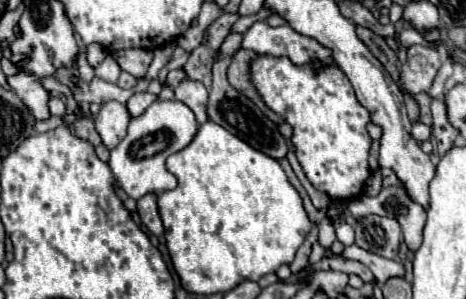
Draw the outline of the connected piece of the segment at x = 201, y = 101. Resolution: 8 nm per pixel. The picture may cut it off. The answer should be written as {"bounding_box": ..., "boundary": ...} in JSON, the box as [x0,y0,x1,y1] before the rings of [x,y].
{"bounding_box":[174,79,208,125],"boundary":[[[184,79],[176,91],[174,91],[174,99],[186,103],[194,113],[196,113],[196,121],[200,125],[204,125],[208,121],[206,115],[206,99],[208,99],[208,91],[204,87],[202,81],[194,81],[194,79]]]}

